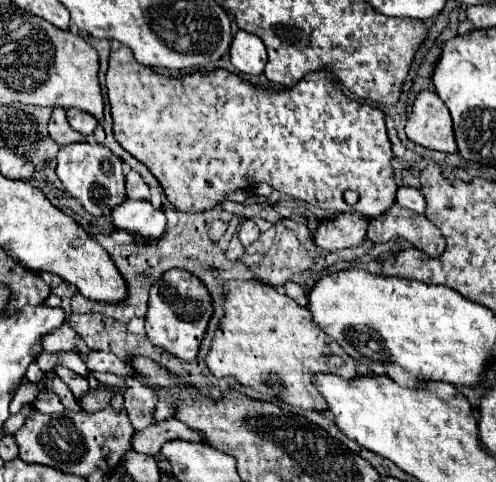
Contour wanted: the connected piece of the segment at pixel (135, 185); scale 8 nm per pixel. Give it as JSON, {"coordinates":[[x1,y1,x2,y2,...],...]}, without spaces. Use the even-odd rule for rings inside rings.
{"coordinates":[[131,171,127,175,127,197,149,201,149,187,145,185,145,181,139,177,137,171]]}

